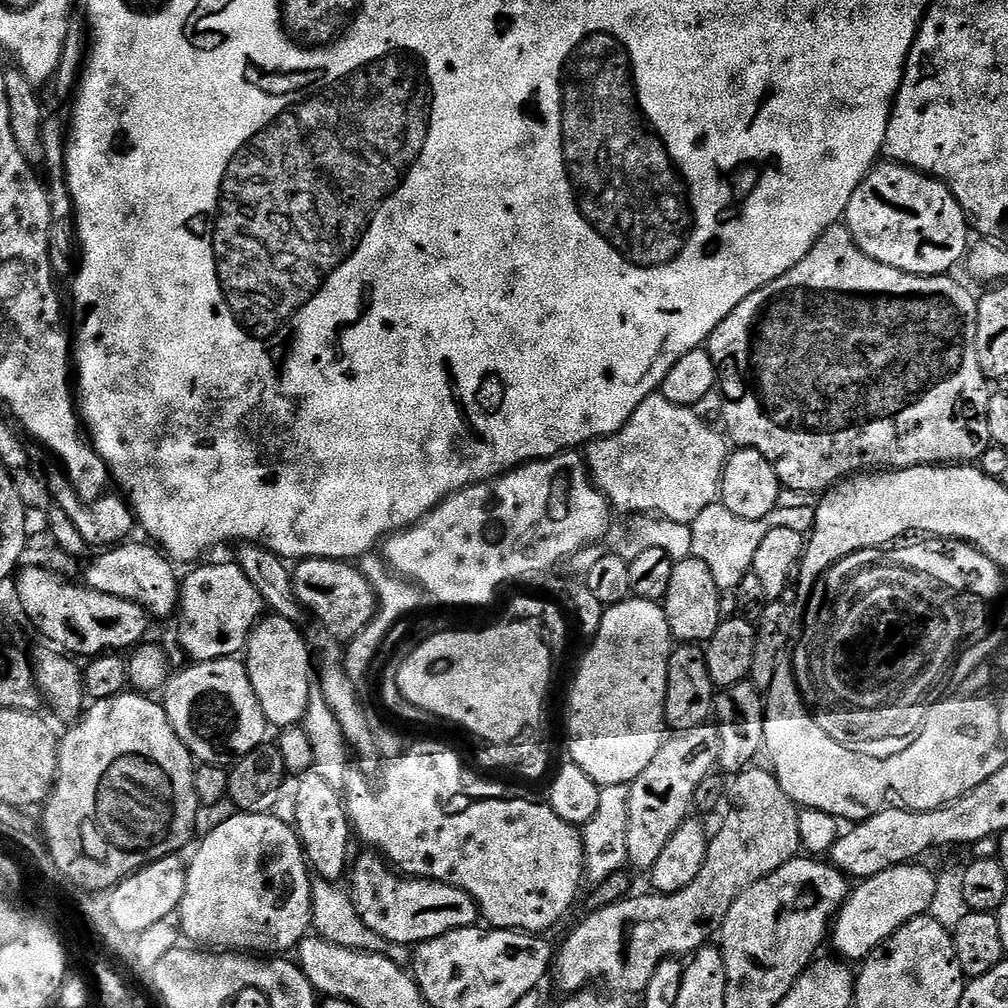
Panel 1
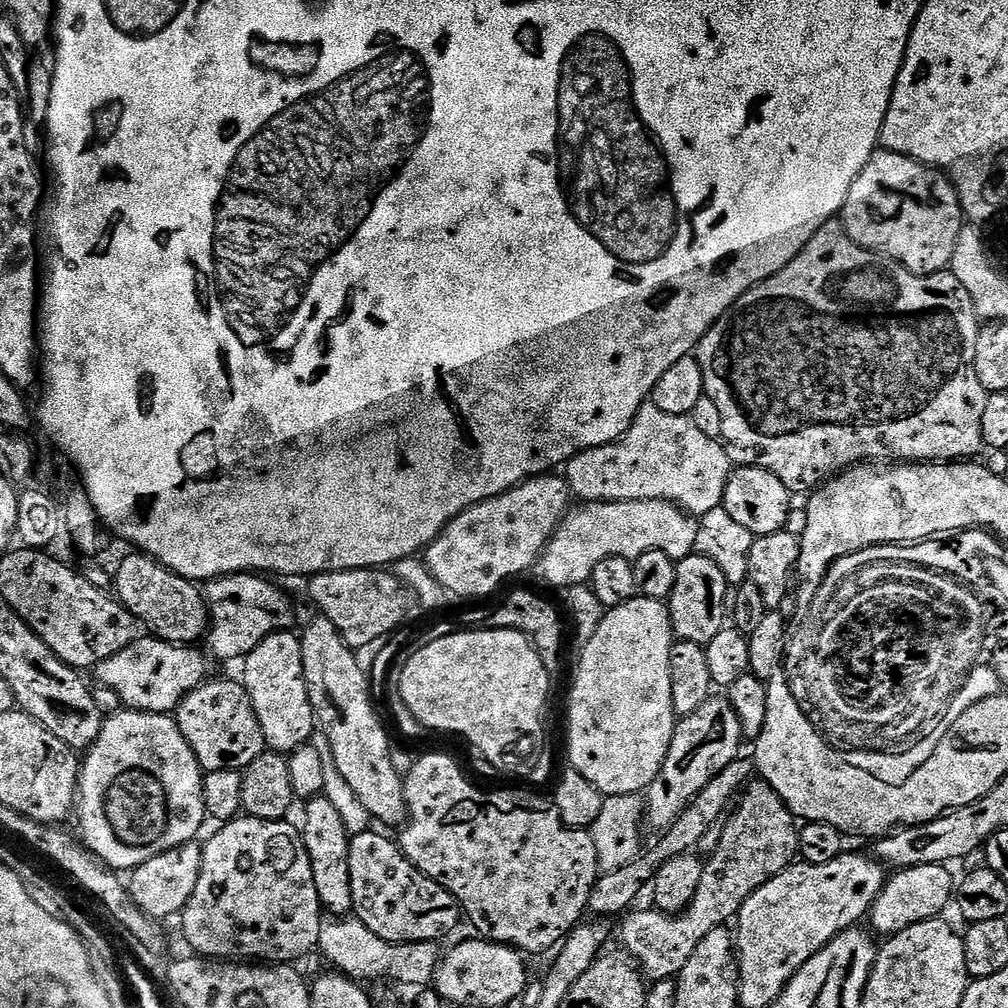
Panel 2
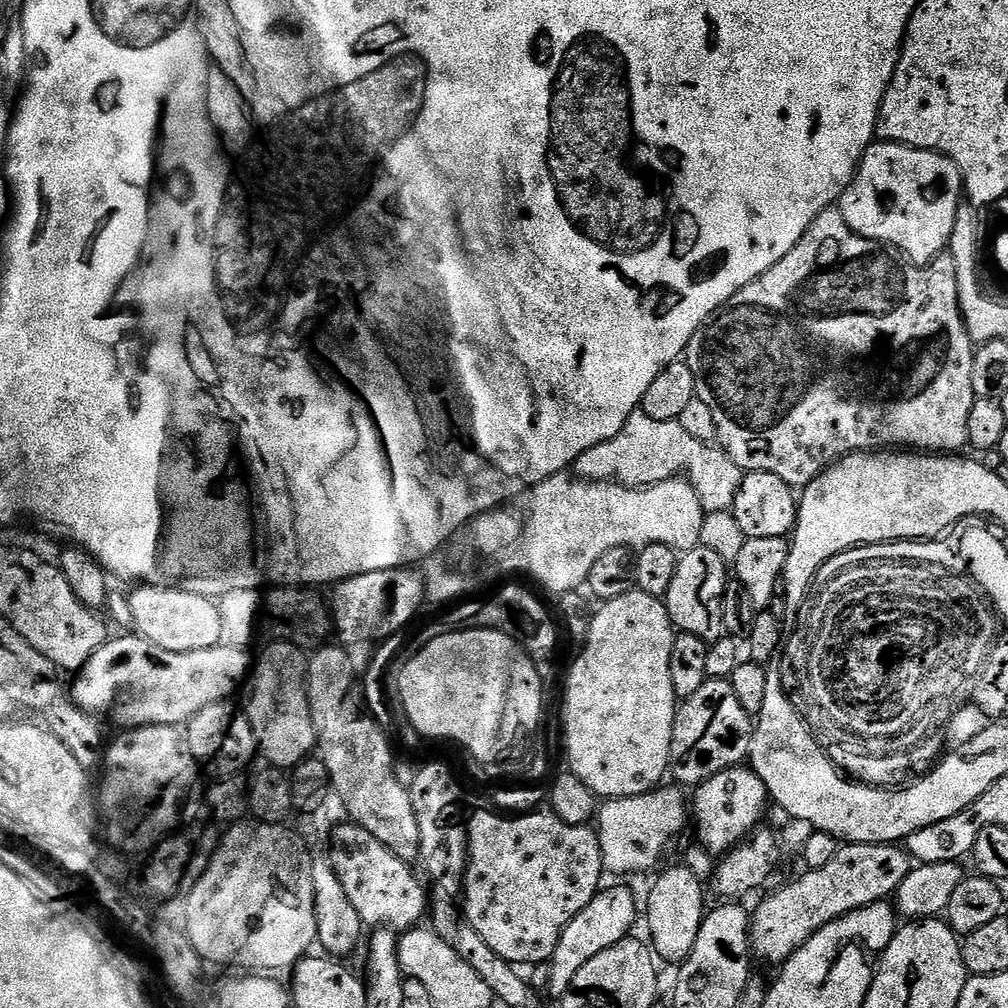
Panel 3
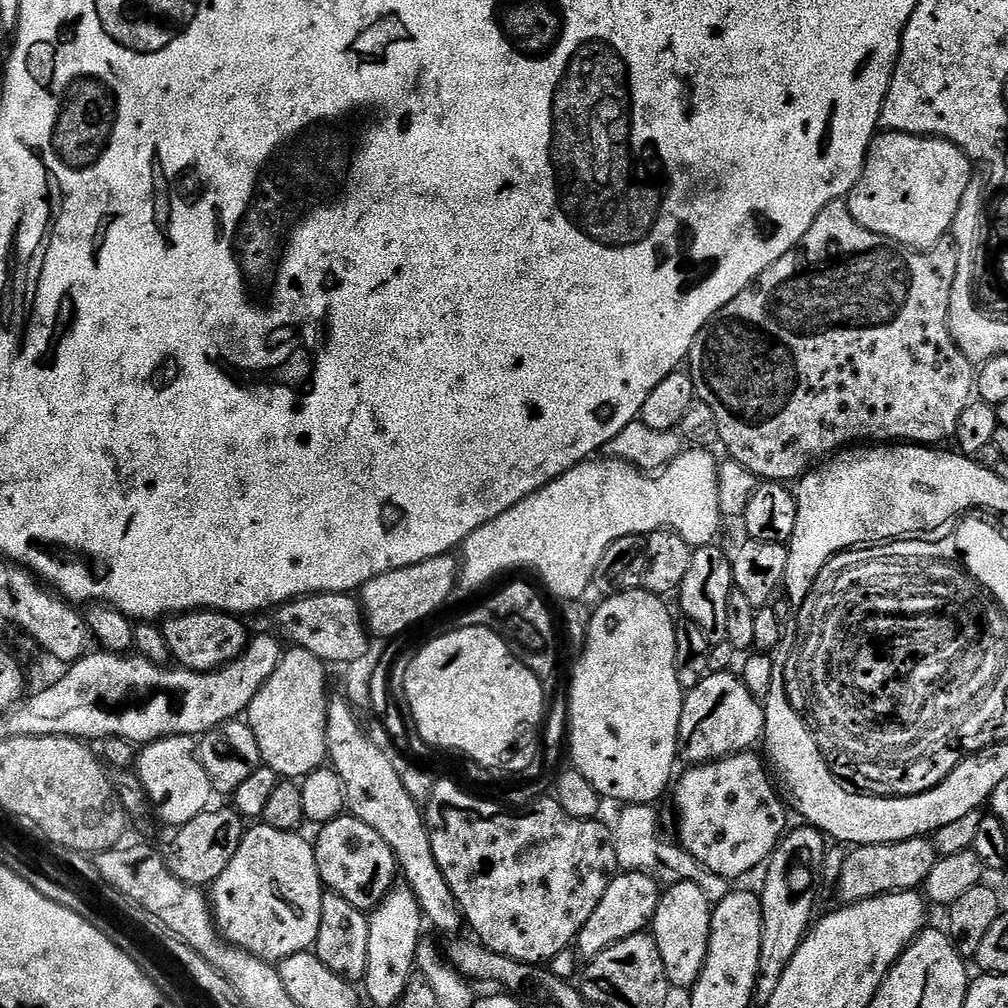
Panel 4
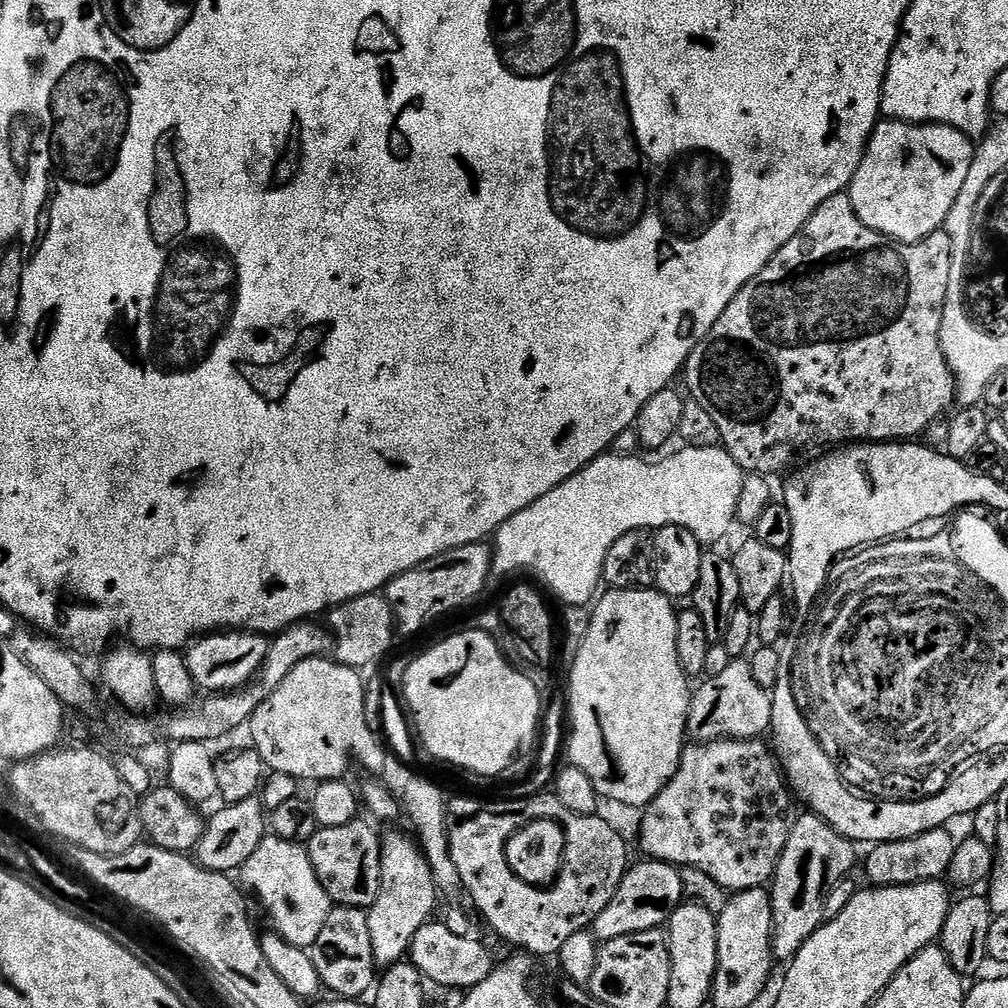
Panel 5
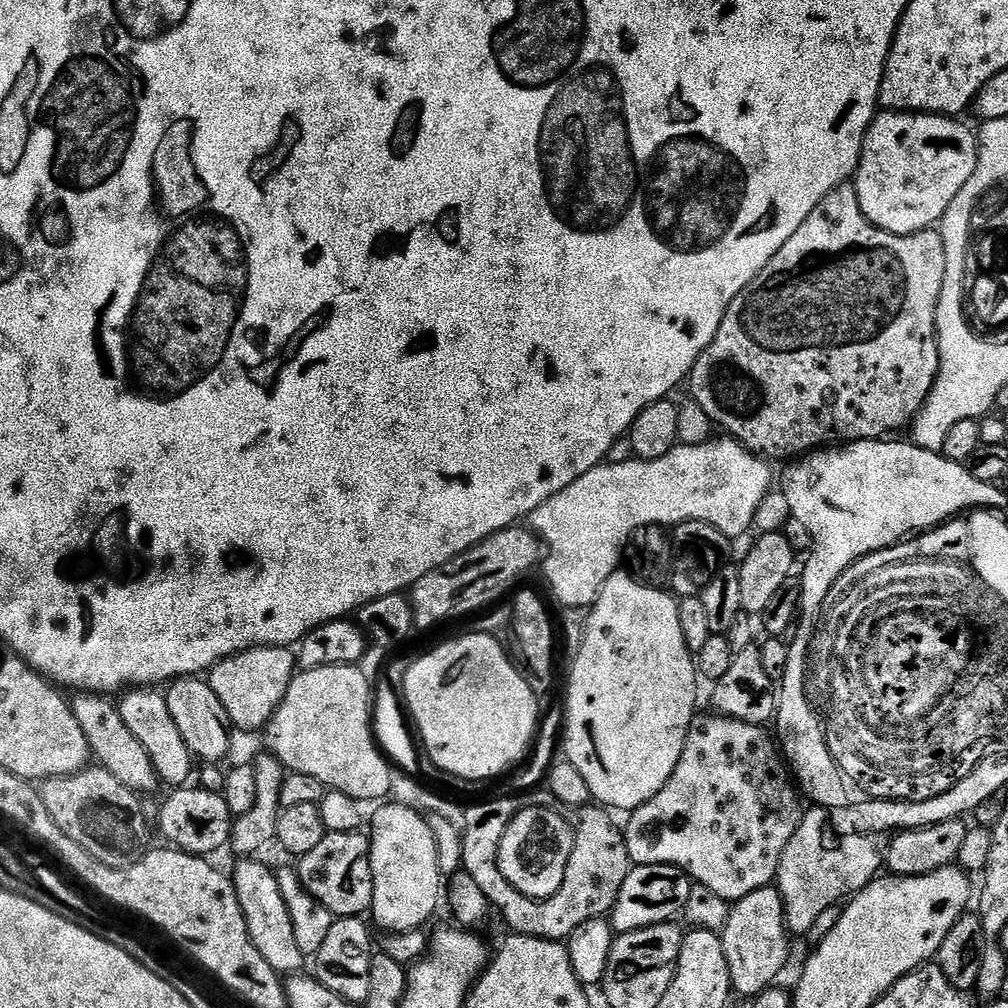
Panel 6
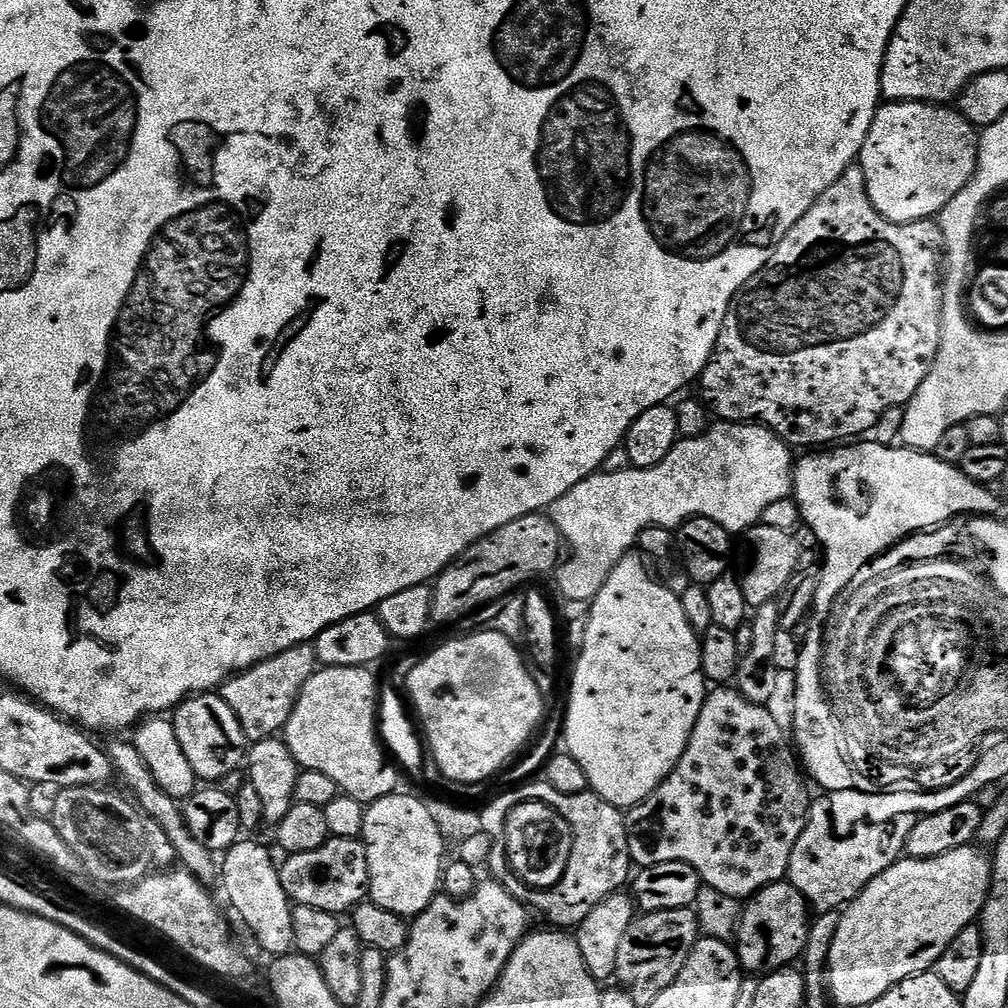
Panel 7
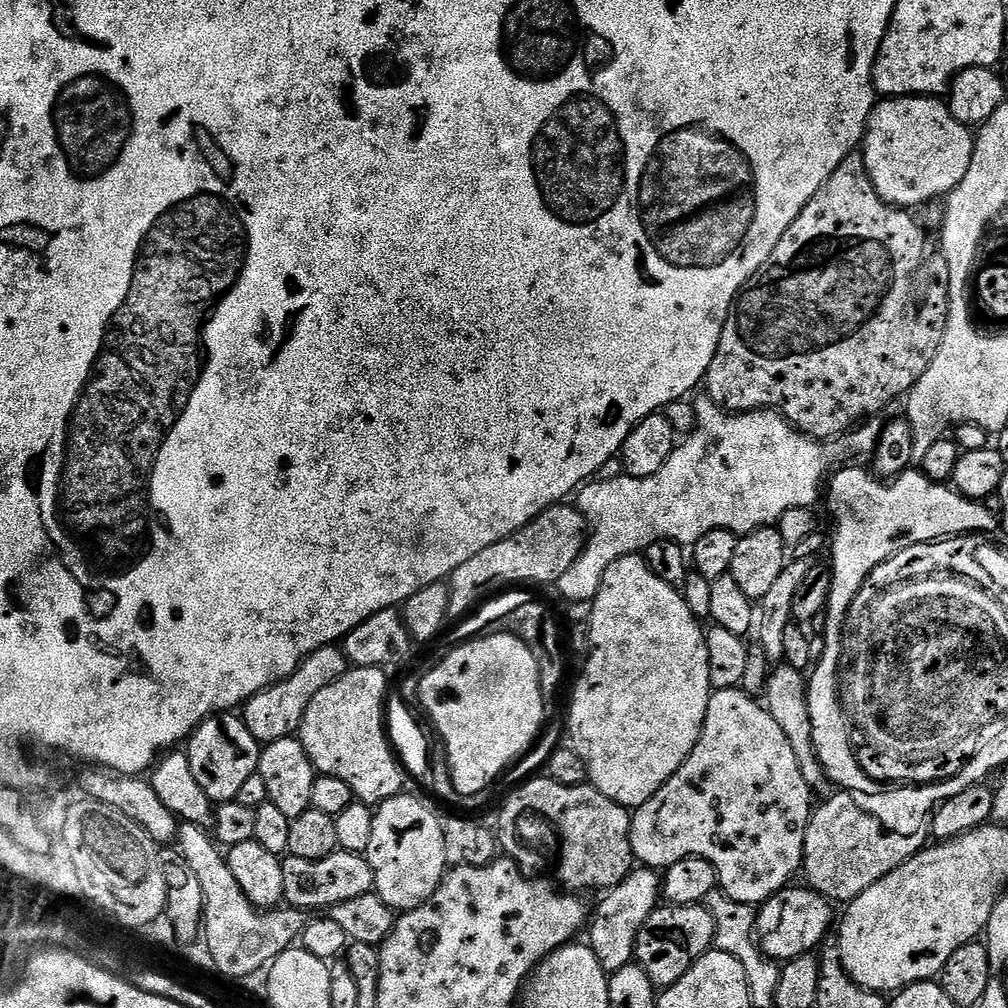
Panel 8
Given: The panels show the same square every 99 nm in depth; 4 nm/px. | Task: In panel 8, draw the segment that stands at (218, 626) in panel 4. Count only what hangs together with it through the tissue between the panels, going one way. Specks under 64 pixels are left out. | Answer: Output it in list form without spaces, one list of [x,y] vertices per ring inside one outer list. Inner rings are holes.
[[[339,643],[327,644],[314,650],[314,654],[306,657],[294,674],[254,694],[248,703],[243,705],[242,719],[246,730],[250,730],[250,734],[254,734],[254,738],[259,740],[261,745],[287,736],[296,736],[299,733],[302,718],[306,718],[306,706],[314,702],[314,694],[318,694],[318,690],[326,690],[330,682],[342,678],[349,671],[348,655]]]

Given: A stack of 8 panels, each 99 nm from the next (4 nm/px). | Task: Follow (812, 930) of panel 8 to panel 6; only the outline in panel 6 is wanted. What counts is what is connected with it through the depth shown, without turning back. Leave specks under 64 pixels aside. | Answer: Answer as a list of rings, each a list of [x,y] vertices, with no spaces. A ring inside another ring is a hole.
[[[769,886],[746,894],[731,905],[722,933],[726,962],[730,966],[732,991],[737,997],[755,998],[777,983],[776,975],[788,964],[790,933],[784,923],[784,903],[779,887]]]

